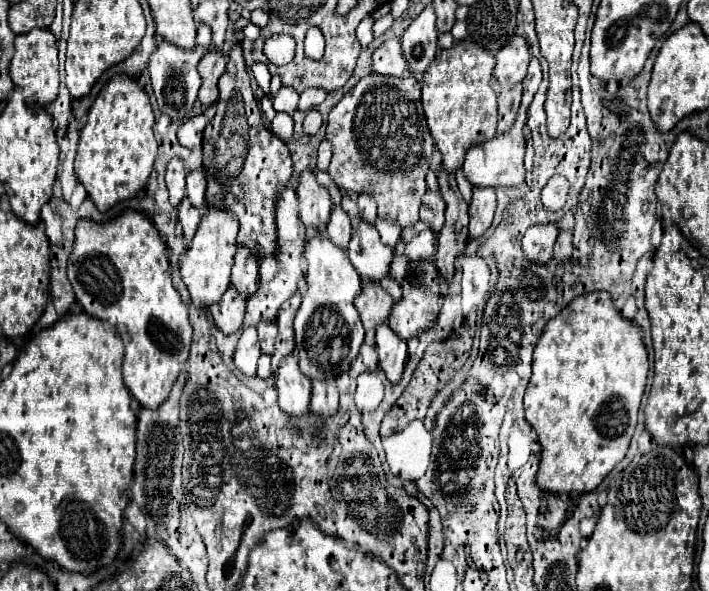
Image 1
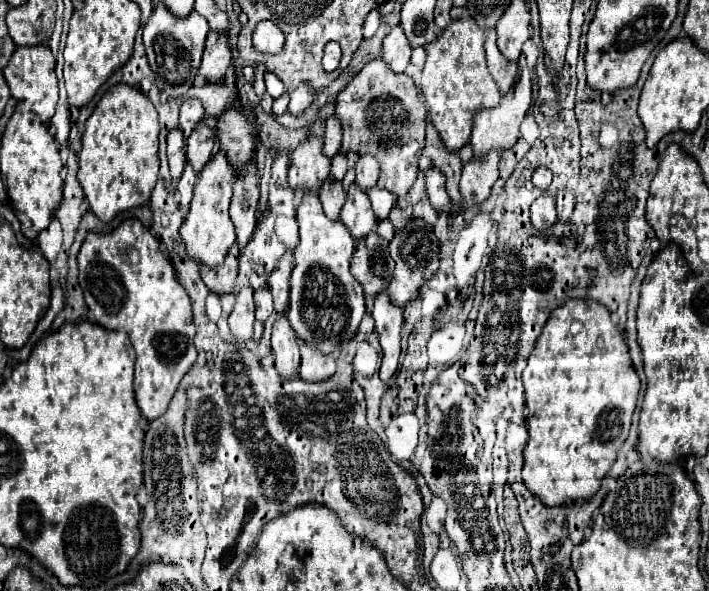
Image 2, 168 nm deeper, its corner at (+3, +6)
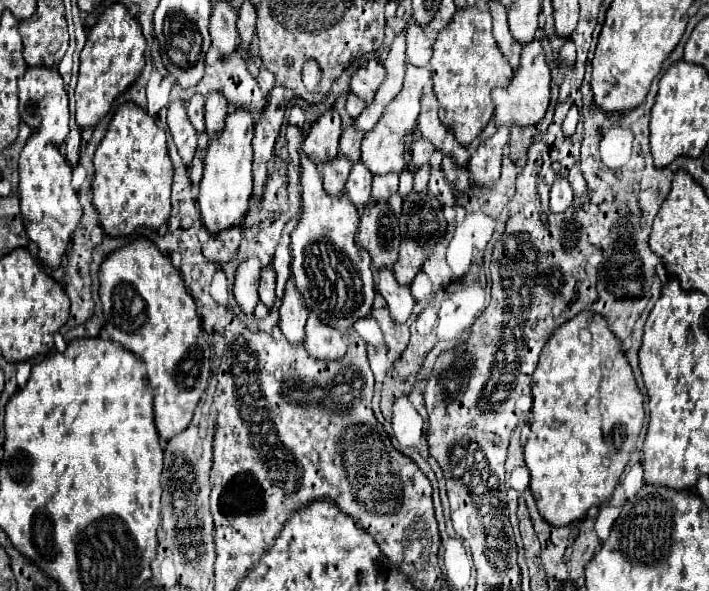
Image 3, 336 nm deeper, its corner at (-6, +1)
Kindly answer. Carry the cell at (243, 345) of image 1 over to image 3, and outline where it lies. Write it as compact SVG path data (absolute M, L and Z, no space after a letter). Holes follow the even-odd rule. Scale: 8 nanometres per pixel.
M247 258L243 260L237 270L235 270L235 286L233 286L233 294L237 304L243 308L243 312L247 316L253 316L253 310L259 302L257 296L257 286L259 286L259 272L261 272L261 264L255 258Z

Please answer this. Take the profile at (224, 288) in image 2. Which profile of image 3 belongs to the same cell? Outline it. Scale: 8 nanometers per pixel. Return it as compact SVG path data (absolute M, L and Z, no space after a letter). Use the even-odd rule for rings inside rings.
M201 228L201 244L203 256L217 266L235 260L241 242L241 230L231 228L231 232L223 232L223 236L211 236L205 228Z

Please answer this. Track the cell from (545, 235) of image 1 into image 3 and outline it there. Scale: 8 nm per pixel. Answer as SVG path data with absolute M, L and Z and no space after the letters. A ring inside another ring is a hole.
M555 178L551 186L551 212L565 212L573 202L573 190L567 178Z

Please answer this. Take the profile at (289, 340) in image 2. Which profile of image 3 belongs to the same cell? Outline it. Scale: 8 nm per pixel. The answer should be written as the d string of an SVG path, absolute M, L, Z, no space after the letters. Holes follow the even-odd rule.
M289 280L285 284L285 294L279 306L279 328L287 336L291 344L301 344L305 338L305 322L307 322L307 304L303 304L303 296L299 296L299 288Z

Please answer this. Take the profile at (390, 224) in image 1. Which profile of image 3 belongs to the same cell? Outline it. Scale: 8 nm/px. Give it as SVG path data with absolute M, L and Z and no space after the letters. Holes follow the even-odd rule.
M389 172L387 176L373 176L373 200L381 200L381 198L389 198L393 192L397 192L399 186L399 176L395 176L395 172Z

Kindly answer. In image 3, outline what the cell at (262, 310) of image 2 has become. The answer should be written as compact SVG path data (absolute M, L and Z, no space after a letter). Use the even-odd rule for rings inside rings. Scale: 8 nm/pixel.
M261 268L261 280L259 280L259 300L271 308L275 302L275 270L269 268Z

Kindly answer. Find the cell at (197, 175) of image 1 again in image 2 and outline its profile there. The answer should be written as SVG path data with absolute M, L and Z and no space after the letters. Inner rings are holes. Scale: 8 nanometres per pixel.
M206 121L198 123L196 131L192 131L192 135L186 139L188 141L188 151L186 151L186 159L192 165L194 173L200 175L202 167L206 167L206 163L210 161L212 153L214 153L214 127L208 127Z

